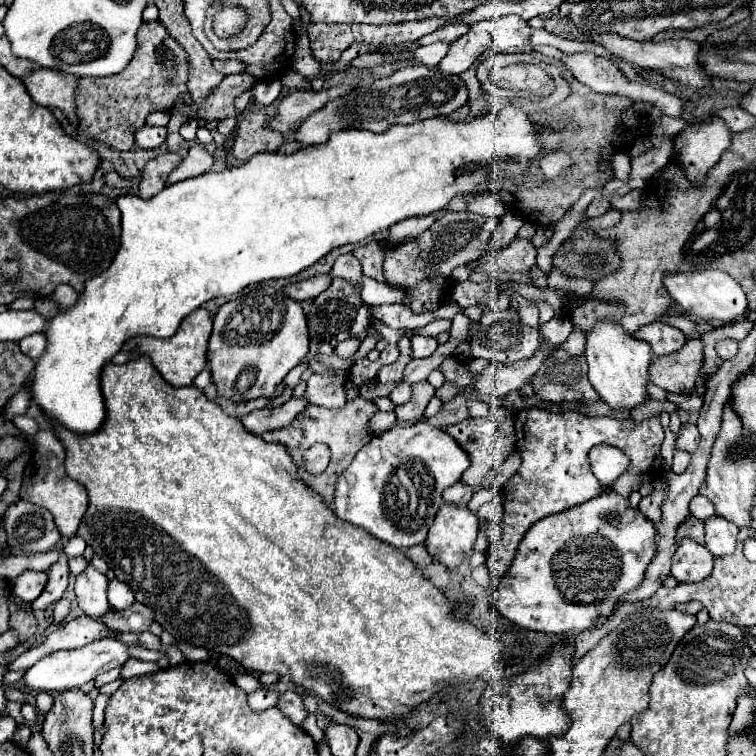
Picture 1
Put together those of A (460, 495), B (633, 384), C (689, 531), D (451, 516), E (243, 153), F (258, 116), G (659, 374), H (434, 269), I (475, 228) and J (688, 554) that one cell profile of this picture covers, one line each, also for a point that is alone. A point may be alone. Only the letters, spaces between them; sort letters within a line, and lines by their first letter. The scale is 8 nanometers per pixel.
A
B
C
D
E F
G
H I
J

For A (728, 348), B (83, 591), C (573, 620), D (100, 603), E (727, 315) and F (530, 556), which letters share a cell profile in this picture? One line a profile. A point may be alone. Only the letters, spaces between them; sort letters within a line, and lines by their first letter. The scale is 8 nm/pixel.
A
B D
C F
E

